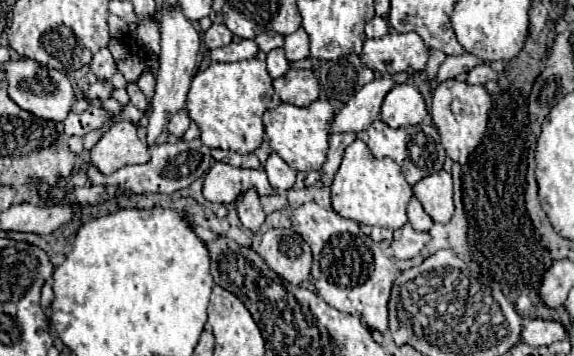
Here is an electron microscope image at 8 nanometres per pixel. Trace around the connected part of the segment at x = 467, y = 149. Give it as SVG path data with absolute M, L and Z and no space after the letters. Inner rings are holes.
M445 80L433 90L433 104L431 104L431 118L441 134L441 144L451 160L465 164L469 154L477 148L483 140L487 130L491 110L491 96L487 94L485 86L473 86L459 80Z

